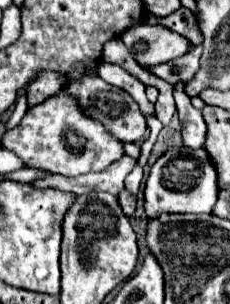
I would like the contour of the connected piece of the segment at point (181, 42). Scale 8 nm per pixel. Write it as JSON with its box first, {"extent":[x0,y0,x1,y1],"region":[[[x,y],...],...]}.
{"extent":[121,22,191,70],"region":[[[143,22],[133,30],[125,30],[125,34],[121,34],[121,40],[131,52],[131,56],[137,60],[137,64],[145,70],[179,58],[191,50],[189,40],[181,34]]]}

